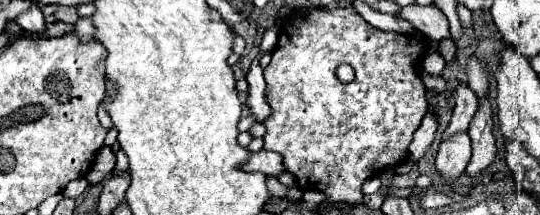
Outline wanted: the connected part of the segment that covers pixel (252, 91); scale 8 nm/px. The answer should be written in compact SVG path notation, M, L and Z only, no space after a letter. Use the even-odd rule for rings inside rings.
M261 55L254 58L251 63L251 69L247 73L247 83L249 83L249 91L247 91L247 101L245 105L249 107L251 117L255 117L259 123L265 121L271 113L271 107L265 101L265 79L263 79L263 69L259 65Z

